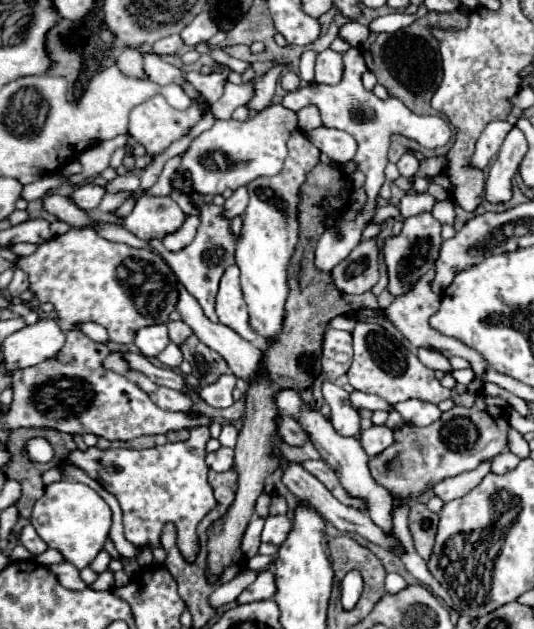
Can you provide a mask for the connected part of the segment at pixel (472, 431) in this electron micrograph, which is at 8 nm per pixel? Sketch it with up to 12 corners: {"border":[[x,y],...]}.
{"border":[[486,392],[426,428],[404,424],[368,462],[392,510],[508,446]]}

